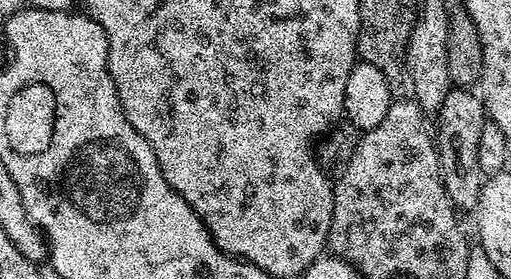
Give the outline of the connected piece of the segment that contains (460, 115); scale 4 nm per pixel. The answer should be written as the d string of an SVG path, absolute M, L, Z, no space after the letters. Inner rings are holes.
M450 88L436 117L438 129L436 125L435 144L441 164L443 187L451 199L454 210L476 210L479 195L487 180L487 174L479 167L479 135L487 124L484 100L472 88Z

